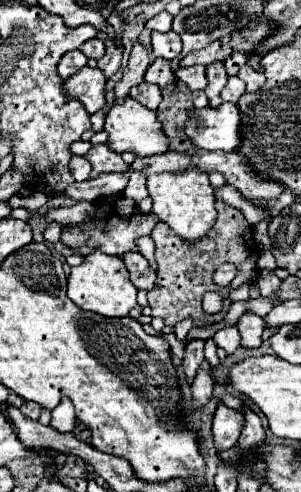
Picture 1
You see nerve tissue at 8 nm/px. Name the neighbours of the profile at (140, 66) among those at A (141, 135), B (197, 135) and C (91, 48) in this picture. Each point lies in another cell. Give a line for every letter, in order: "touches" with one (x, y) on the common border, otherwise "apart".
A: touches (121, 100)
B: apart
C: apart

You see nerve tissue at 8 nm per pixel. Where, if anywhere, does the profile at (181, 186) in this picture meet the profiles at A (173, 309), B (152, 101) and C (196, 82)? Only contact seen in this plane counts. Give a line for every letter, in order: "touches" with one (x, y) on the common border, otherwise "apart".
A: touches (202, 235)
B: apart
C: apart

